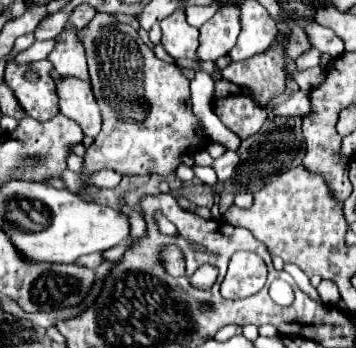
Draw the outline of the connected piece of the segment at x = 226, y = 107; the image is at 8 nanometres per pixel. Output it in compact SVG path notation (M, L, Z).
M233 94L227 98L213 98L213 112L221 122L241 140L257 134L267 120L267 110L259 108L251 98Z

